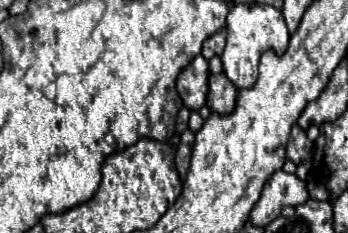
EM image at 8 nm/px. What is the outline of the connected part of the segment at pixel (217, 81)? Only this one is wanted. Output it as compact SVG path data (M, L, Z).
M212 73L208 85L210 85L210 91L208 91L206 105L220 115L232 113L236 105L236 95L238 95L238 89L232 85L232 81L224 73L218 73L218 75Z

